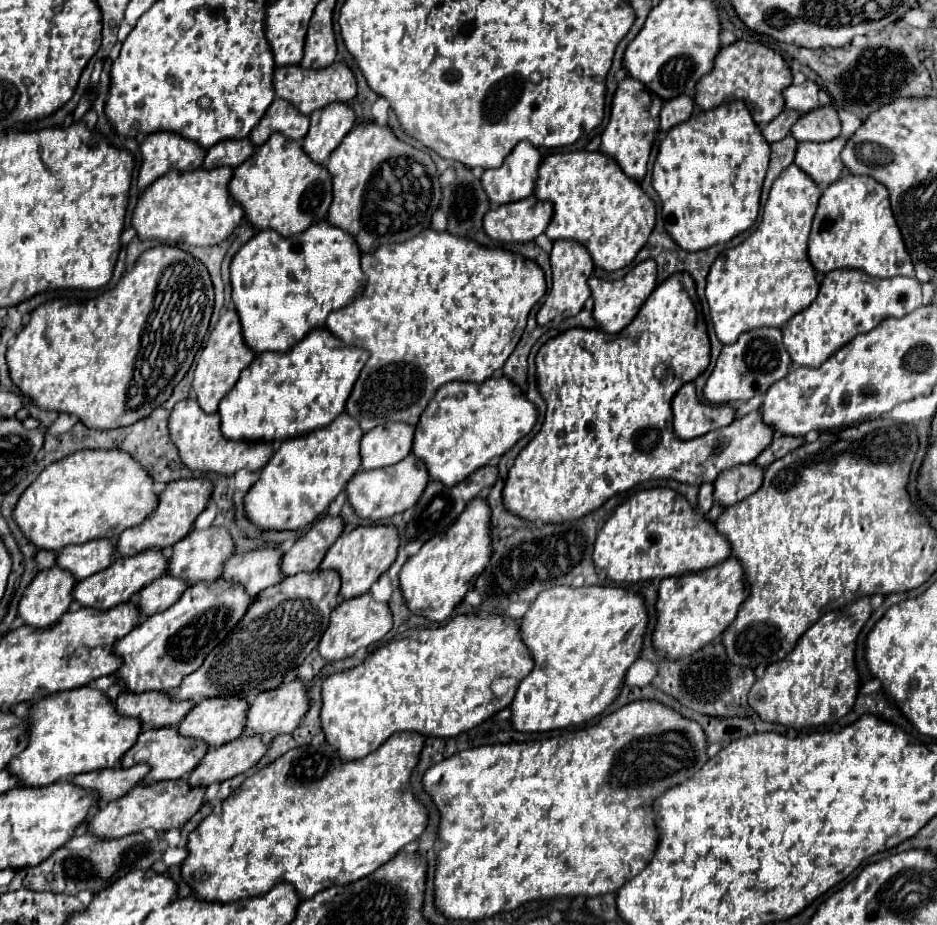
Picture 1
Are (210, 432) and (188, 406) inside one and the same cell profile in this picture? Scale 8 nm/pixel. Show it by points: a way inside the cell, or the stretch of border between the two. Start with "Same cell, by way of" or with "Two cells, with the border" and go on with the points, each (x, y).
Same cell, by way of (195, 428)

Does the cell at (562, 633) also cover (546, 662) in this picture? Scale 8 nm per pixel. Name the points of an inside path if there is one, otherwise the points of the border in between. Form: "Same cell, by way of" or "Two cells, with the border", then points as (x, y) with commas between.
Same cell, by way of (553, 642), (547, 662)

